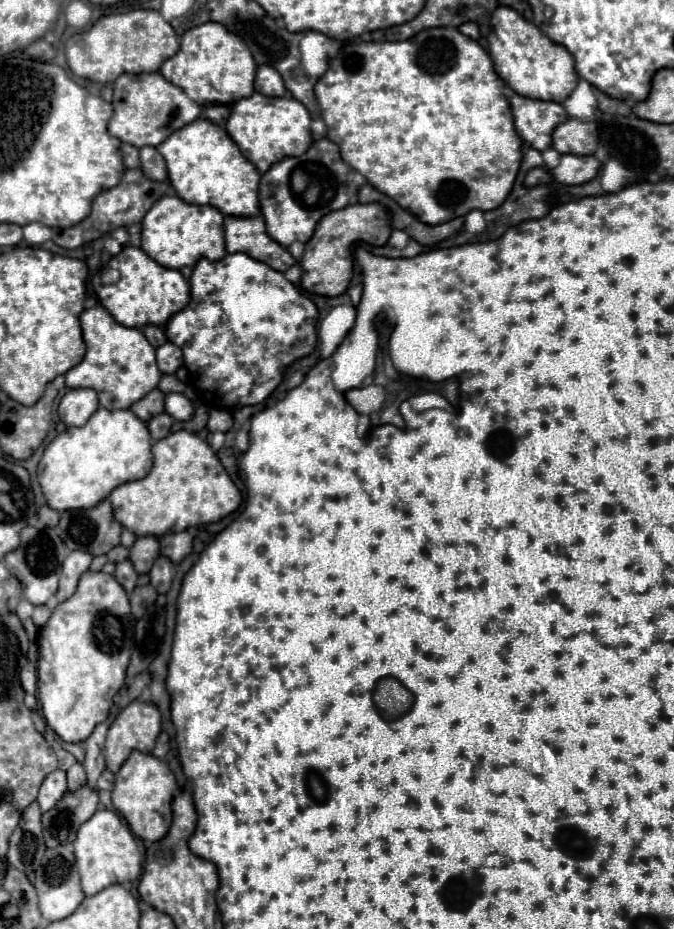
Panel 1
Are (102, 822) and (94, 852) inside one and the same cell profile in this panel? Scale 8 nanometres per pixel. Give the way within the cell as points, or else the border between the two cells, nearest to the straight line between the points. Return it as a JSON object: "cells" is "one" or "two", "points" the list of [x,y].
{"cells":"one","points":[[95,825]]}

